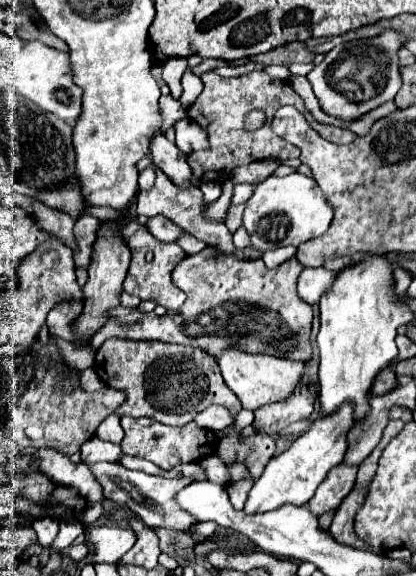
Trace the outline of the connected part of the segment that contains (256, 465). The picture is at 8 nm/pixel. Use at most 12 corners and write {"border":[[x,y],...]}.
{"border":[[230,425],[218,455],[244,463],[250,481],[260,477],[276,445],[270,435],[250,437]]}

